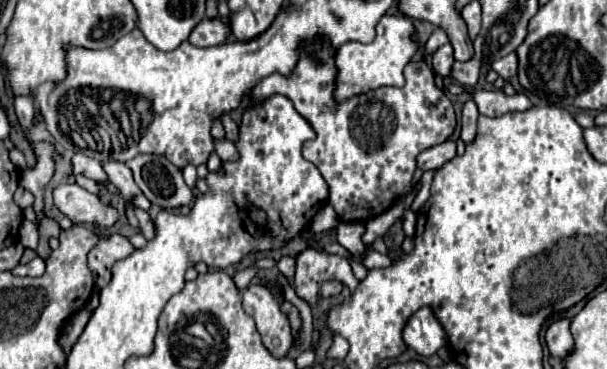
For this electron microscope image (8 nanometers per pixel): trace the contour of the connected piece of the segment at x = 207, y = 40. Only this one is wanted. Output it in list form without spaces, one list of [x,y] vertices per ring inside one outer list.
[[[203,19],[189,35],[189,43],[195,47],[215,47],[221,45],[229,35],[229,29],[225,27],[225,23],[221,23],[221,19]]]

